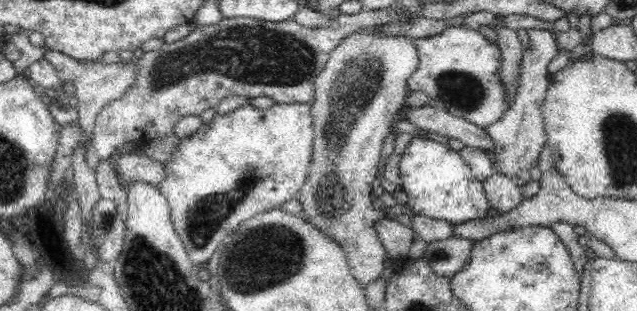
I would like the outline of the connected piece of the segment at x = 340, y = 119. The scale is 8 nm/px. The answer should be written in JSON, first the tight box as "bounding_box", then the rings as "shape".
{"bounding_box":[296,26,419,288],"shape":[[[370,26],[364,29],[359,29],[356,33],[352,33],[346,39],[339,40],[339,46],[335,46],[335,50],[332,50],[331,56],[324,70],[321,72],[321,75],[315,79],[315,90],[312,95],[312,104],[311,104],[311,126],[313,128],[313,142],[311,146],[311,162],[308,168],[308,174],[306,181],[303,184],[303,188],[298,192],[296,203],[299,205],[299,216],[303,220],[311,223],[315,228],[319,228],[321,233],[325,233],[327,237],[335,241],[341,248],[345,251],[347,265],[349,266],[349,271],[351,275],[355,277],[355,281],[359,283],[363,288],[366,288],[367,285],[371,282],[376,281],[381,277],[382,272],[384,271],[383,261],[388,258],[387,251],[383,246],[383,243],[379,240],[377,231],[374,229],[374,222],[379,219],[383,219],[385,216],[381,216],[380,212],[375,212],[373,206],[369,204],[371,202],[371,182],[375,180],[377,176],[377,164],[379,163],[379,152],[381,152],[381,142],[383,138],[387,136],[387,132],[391,130],[393,124],[397,124],[397,120],[401,120],[401,108],[405,108],[407,94],[409,93],[409,88],[407,86],[407,78],[411,77],[411,74],[415,73],[415,70],[419,68],[419,57],[418,50],[415,50],[414,40],[415,38],[408,38],[405,34],[393,35],[385,33],[385,26]]]}

